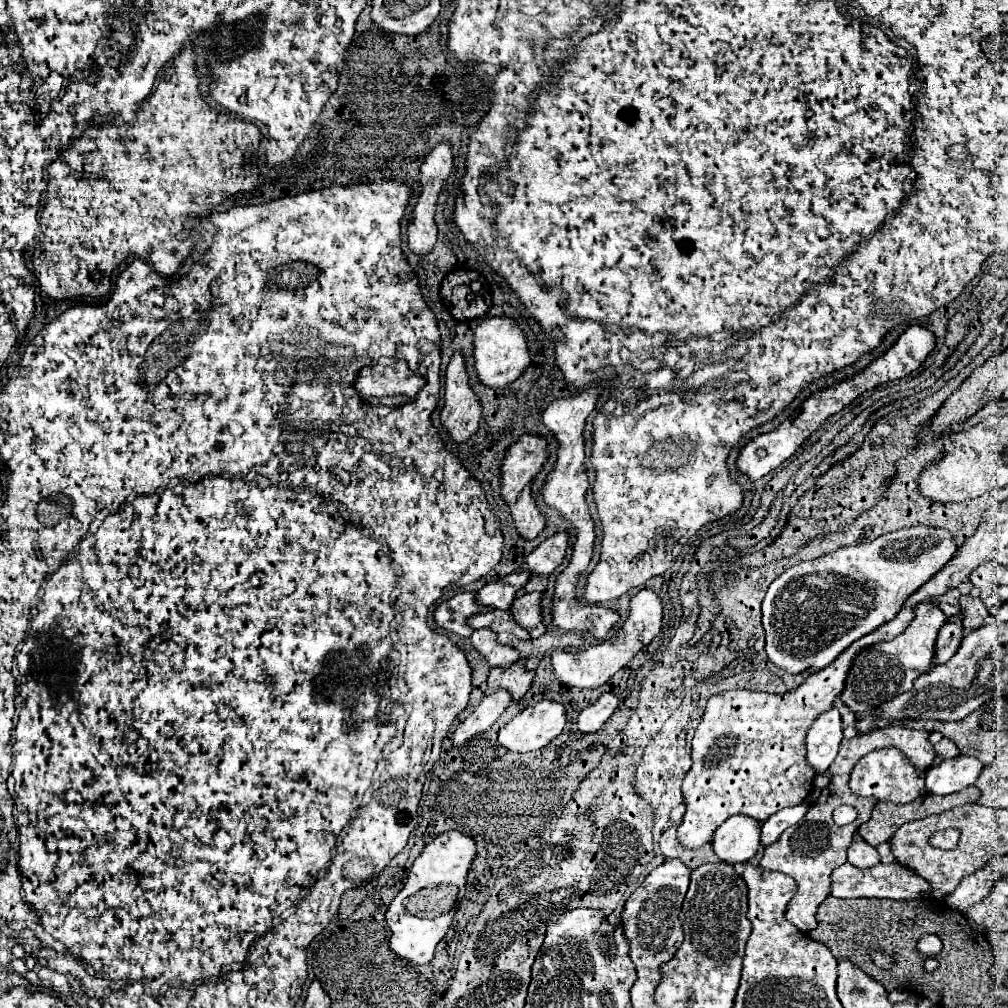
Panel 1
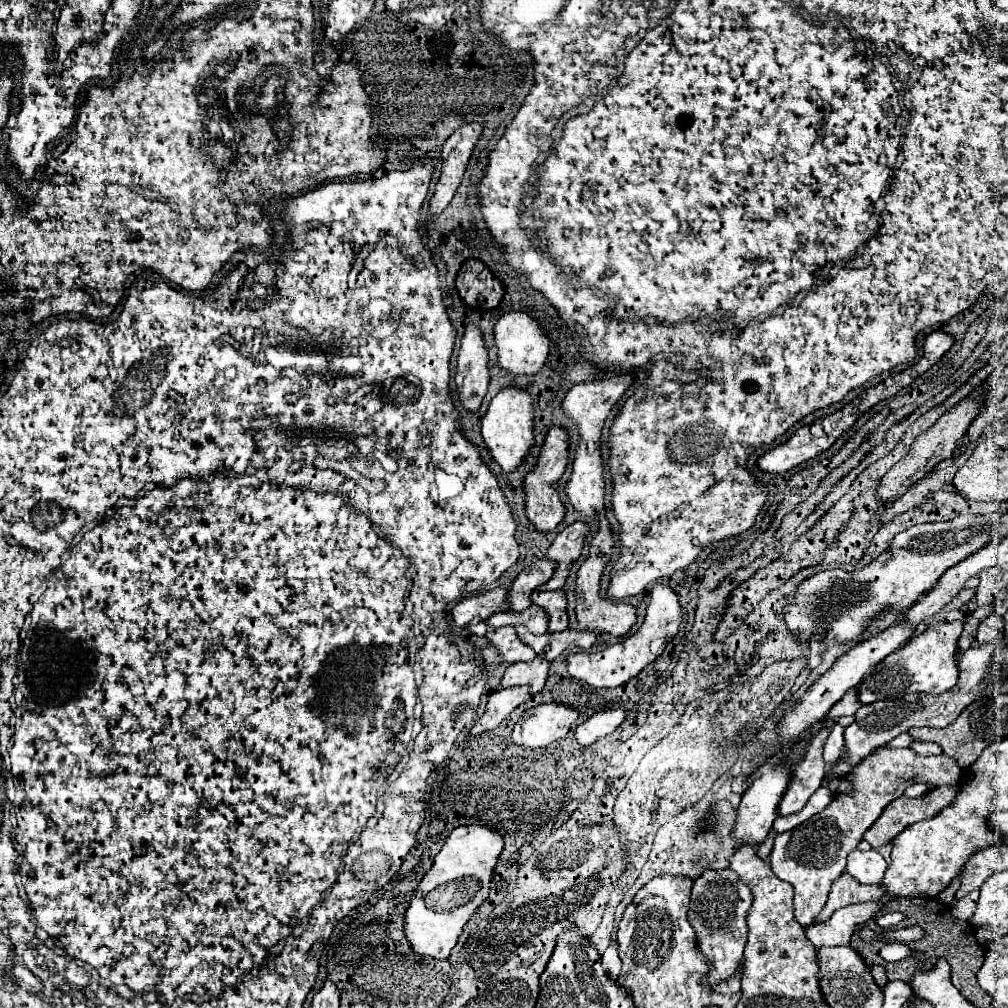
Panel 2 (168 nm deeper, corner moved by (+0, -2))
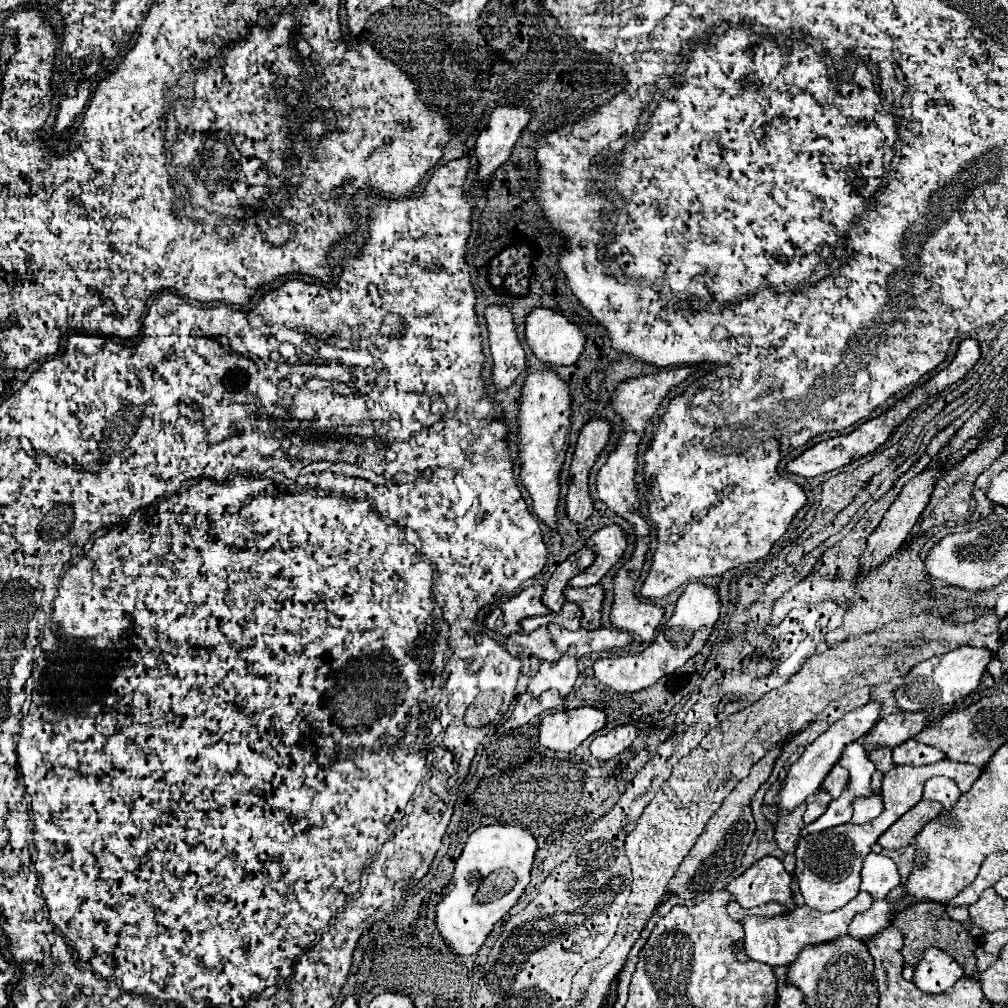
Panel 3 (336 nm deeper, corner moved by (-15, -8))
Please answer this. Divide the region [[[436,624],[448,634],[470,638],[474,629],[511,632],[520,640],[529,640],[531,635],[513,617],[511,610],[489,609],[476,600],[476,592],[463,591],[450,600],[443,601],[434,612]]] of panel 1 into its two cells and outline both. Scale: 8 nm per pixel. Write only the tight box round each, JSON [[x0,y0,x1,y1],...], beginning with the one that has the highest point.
[[434,591,490,638],[468,609,531,640]]

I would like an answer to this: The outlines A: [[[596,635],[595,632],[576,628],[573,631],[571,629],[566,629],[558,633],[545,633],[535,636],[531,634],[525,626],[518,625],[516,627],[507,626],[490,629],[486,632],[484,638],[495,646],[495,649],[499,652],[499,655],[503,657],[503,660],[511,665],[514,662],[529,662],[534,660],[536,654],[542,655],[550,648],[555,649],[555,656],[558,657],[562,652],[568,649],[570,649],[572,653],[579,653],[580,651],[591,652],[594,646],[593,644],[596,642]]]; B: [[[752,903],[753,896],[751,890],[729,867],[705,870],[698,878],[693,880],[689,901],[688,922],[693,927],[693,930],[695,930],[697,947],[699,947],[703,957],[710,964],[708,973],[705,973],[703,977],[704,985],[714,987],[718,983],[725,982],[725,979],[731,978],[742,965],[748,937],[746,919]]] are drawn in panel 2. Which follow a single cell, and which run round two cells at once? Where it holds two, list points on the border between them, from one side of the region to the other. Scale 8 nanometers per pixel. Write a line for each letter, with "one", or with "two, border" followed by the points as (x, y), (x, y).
A: two, border (515, 627), (514, 632), (516, 635), (535, 654)
B: one

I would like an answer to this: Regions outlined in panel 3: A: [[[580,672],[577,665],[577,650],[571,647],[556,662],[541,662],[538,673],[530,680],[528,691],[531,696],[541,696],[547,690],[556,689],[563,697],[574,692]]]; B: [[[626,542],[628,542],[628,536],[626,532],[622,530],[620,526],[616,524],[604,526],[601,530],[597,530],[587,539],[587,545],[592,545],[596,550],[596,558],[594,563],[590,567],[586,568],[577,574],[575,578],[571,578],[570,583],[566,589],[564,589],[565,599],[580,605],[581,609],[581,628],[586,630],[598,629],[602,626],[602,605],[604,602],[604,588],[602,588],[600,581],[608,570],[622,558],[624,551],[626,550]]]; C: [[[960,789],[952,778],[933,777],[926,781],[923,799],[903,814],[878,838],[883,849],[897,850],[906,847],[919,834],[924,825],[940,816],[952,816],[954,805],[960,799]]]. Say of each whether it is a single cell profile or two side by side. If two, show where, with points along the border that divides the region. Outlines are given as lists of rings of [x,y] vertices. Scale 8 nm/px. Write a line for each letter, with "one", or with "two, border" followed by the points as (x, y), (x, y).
A: one
B: two, border (598, 584), (593, 583), (587, 586), (569, 585)
C: two, border (923, 799), (936, 800), (941, 805), (941, 815)

